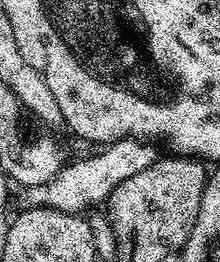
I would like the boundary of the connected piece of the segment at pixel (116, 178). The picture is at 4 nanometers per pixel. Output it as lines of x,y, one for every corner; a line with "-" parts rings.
135,138
117,140
115,144
101,147
97,156
89,160
80,160
77,164
65,163
50,182
42,186
34,186
23,189
22,204
29,208
52,208
62,213
81,215
88,206
98,202
107,201
108,195
114,188
126,182
126,178
134,178
146,166
150,166
158,158
157,145

